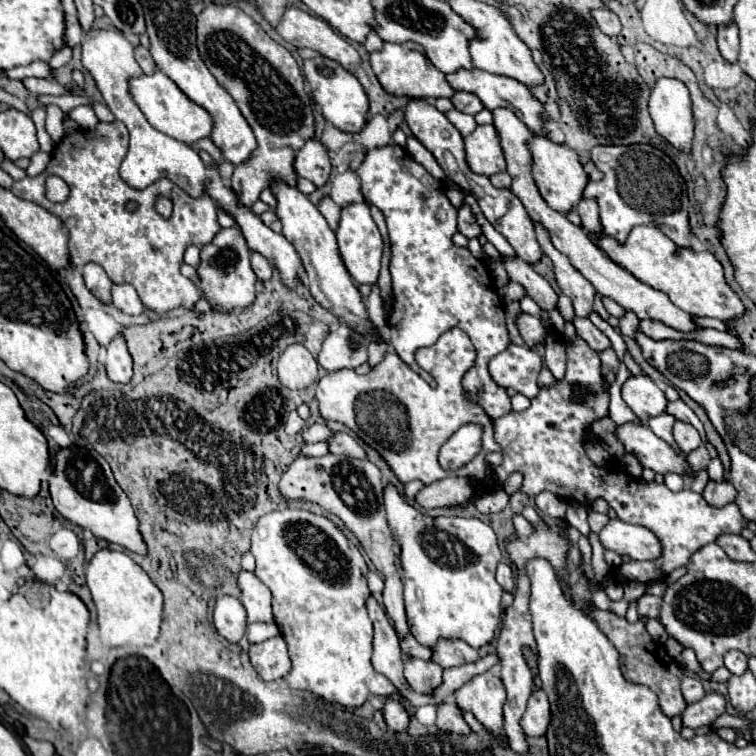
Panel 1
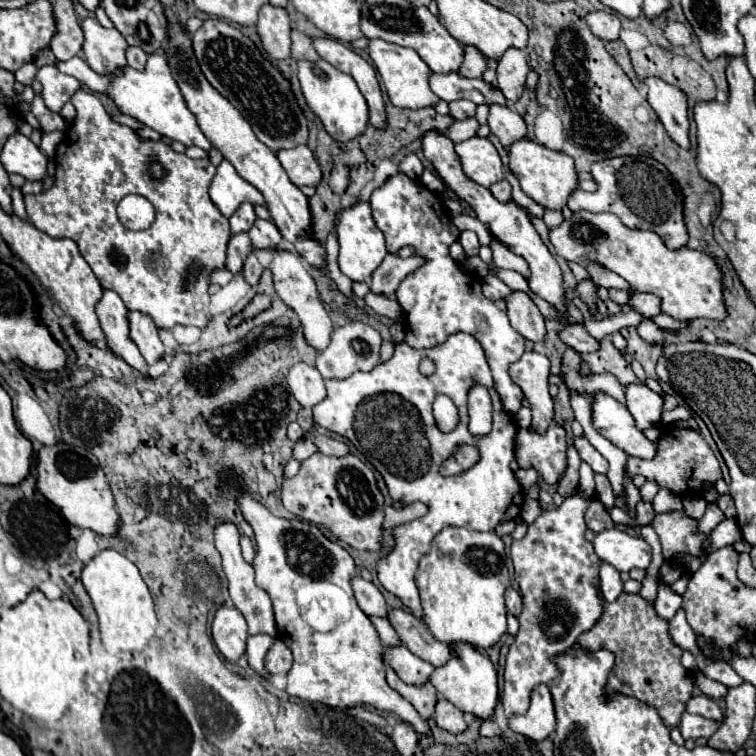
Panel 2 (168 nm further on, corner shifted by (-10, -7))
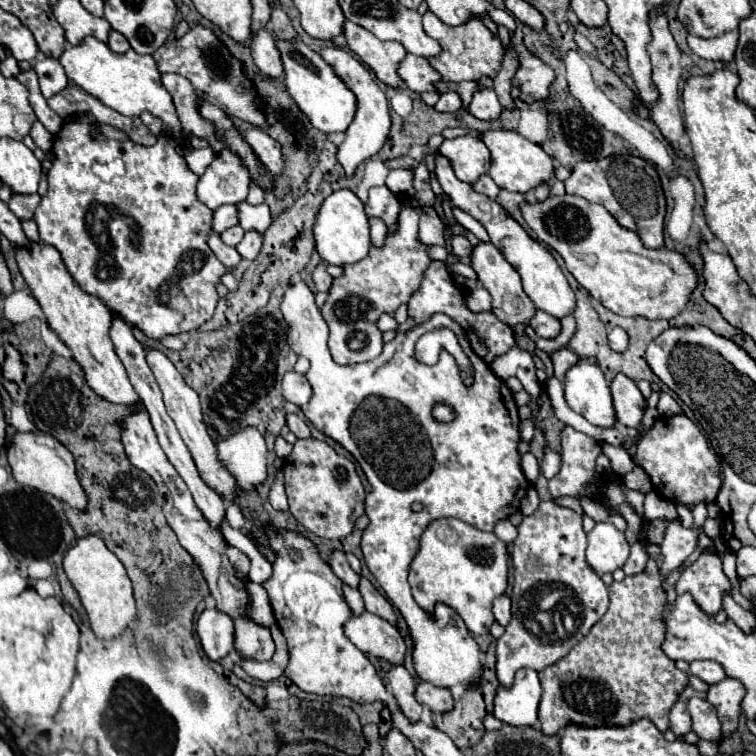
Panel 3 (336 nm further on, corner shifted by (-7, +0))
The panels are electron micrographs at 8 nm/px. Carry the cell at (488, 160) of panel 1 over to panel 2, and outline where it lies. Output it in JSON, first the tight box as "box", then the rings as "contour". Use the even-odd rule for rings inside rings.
{"box":[456,137,504,187],"contour":[[[472,137],[468,141],[456,143],[456,153],[460,155],[464,173],[472,181],[490,187],[504,179],[502,159],[488,137]]]}

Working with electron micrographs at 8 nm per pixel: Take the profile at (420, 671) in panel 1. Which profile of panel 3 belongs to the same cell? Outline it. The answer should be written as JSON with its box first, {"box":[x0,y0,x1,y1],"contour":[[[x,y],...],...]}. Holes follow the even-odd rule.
{"box":[345,612,405,664],"contour":[[[363,612],[359,616],[351,616],[345,622],[345,636],[361,650],[369,652],[379,660],[399,664],[405,656],[405,642],[399,632],[387,620],[373,616],[371,612]]]}

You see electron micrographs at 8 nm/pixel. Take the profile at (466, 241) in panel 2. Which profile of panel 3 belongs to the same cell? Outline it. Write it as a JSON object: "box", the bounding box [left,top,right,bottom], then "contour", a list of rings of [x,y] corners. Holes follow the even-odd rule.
{"box":[451,236,473,258],"contour":[[[455,236],[455,238],[451,240],[451,248],[453,248],[453,252],[455,252],[459,258],[471,256],[471,250],[473,250],[473,246],[469,244],[469,240],[467,240],[465,236]]]}

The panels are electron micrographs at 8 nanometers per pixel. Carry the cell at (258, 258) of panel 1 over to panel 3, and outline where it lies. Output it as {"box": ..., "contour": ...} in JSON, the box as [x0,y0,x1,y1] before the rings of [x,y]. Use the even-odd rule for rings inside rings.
{"box":[207,232,241,268],"contour":[[[211,232],[211,234],[209,234],[207,244],[209,244],[211,252],[213,252],[213,254],[215,254],[215,256],[225,264],[225,266],[237,268],[237,266],[241,264],[241,256],[239,256],[239,252],[237,252],[235,248],[231,248],[231,246],[223,244],[223,242],[221,242],[221,238],[219,238],[215,232]]]}

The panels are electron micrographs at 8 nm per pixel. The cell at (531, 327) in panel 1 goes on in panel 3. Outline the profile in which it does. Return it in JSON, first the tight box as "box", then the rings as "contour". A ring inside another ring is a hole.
{"box":[471,242,535,326],"contour":[[[479,242],[475,248],[473,248],[473,254],[471,254],[471,268],[475,270],[477,274],[477,282],[491,294],[493,298],[493,314],[509,324],[509,326],[515,326],[515,324],[525,324],[533,314],[535,314],[535,306],[533,302],[529,300],[529,296],[523,292],[521,288],[521,278],[517,276],[515,268],[501,256],[501,252],[489,244],[489,242]]]}

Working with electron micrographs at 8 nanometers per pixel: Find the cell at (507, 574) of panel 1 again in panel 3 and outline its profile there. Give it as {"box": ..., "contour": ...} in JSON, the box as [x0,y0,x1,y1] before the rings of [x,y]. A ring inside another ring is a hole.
{"box":[493,596,511,626],"contour":[[[507,596],[495,598],[493,614],[495,614],[495,622],[499,622],[501,626],[507,626],[511,620],[511,600]]]}

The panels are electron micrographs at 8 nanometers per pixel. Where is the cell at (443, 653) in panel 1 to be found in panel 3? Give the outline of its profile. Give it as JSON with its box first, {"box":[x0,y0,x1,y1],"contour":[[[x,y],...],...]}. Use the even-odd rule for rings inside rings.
{"box":[359,576,395,624],"contour":[[[361,576],[361,580],[359,580],[359,594],[363,596],[365,608],[367,608],[371,614],[377,614],[377,616],[381,616],[383,620],[395,624],[393,606],[387,602],[385,596],[381,596],[381,594],[375,590],[375,586],[373,586],[365,576]]]}

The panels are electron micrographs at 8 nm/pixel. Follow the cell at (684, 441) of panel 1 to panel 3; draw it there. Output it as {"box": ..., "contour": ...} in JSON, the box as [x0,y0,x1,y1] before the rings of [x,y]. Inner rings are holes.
{"box":[635,414,721,510],"contour":[[[685,414],[657,418],[637,444],[635,464],[647,472],[653,490],[661,498],[671,500],[677,506],[687,506],[689,510],[693,510],[699,502],[711,504],[715,500],[715,488],[721,484],[721,464],[717,454],[709,448],[697,424]]]}

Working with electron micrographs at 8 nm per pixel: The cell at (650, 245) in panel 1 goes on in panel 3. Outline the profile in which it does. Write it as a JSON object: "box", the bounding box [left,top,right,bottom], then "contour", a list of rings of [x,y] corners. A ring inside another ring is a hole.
{"box":[519,194,697,320],"contour":[[[529,194],[529,196],[525,196],[525,202],[519,204],[519,210],[521,210],[521,216],[527,222],[527,226],[533,230],[535,238],[539,242],[551,246],[555,252],[559,252],[561,258],[565,260],[567,270],[575,276],[575,280],[593,298],[599,298],[607,310],[611,310],[619,316],[633,316],[633,318],[643,316],[649,320],[673,318],[685,308],[689,294],[697,286],[697,274],[687,264],[685,256],[677,254],[675,250],[667,250],[667,248],[655,248],[655,250],[645,248],[641,244],[641,238],[635,232],[619,226],[617,220],[601,204],[591,204],[589,200],[585,200],[581,196],[571,196],[571,194],[549,196],[547,200],[537,202]]]}

